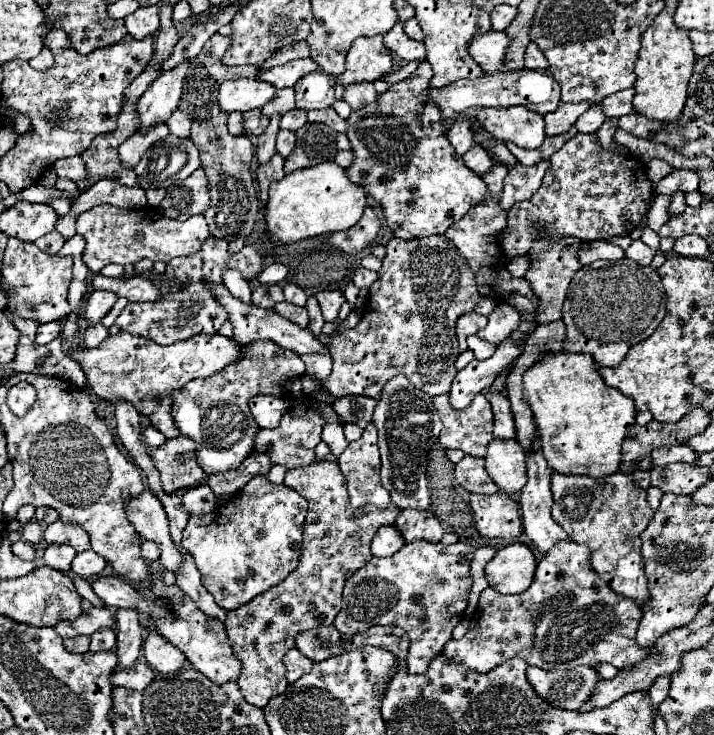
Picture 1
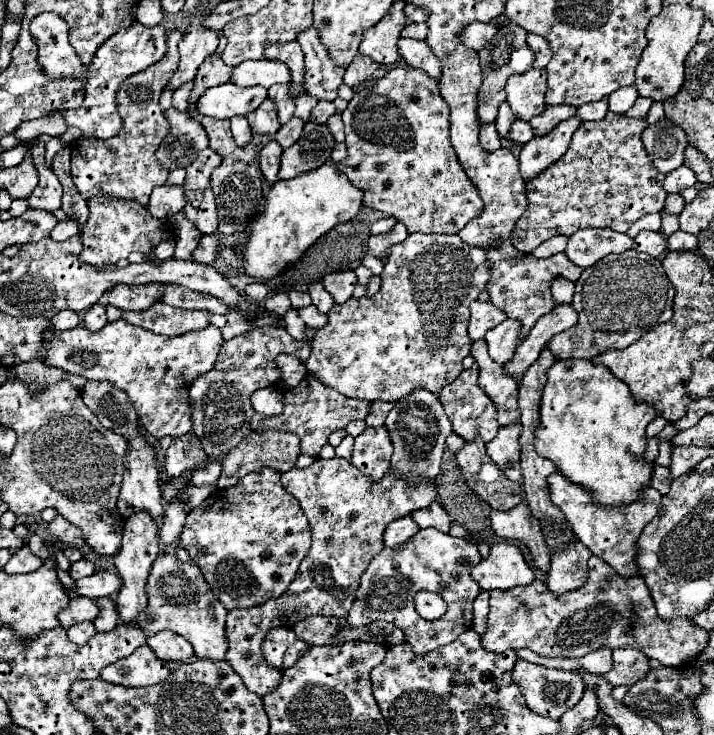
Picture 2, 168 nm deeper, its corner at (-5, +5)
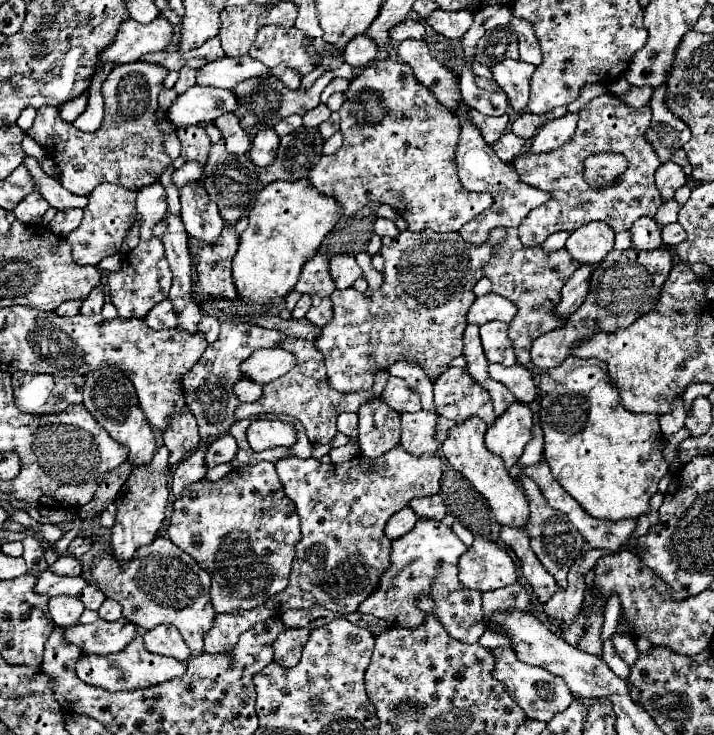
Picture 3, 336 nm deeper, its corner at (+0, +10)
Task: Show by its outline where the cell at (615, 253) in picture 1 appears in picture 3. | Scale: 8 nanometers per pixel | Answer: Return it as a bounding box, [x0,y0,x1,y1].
[566,222,614,264]

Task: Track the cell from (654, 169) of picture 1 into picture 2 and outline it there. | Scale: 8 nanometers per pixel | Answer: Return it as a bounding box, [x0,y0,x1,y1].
[643,119,687,173]

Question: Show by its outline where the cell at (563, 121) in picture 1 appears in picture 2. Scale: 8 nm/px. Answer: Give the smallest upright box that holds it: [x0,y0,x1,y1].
[529,105,575,135]

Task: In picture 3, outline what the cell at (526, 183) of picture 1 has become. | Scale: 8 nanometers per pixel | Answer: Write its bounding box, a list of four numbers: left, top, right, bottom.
[532,112,578,152]

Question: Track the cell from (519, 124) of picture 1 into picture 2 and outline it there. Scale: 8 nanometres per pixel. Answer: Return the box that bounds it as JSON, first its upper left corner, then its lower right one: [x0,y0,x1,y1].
[509,119,535,145]

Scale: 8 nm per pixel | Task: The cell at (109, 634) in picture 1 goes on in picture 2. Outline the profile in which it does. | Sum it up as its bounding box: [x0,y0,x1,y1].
[93,597,119,633]

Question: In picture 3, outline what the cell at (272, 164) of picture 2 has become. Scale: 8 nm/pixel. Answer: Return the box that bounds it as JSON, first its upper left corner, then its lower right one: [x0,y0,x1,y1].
[250,128,280,166]

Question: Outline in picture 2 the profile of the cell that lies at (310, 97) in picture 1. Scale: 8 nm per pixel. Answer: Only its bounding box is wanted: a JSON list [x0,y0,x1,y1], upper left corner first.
[297,27,345,99]

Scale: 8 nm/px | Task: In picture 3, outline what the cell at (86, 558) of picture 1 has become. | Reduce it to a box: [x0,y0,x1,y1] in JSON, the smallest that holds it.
[50,554,82,576]

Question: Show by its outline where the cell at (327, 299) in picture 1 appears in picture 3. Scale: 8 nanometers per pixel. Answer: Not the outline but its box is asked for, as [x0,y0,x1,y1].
[330,254,362,290]

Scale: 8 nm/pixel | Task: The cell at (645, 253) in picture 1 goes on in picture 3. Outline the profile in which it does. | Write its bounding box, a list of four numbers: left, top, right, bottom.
[630,218,662,250]

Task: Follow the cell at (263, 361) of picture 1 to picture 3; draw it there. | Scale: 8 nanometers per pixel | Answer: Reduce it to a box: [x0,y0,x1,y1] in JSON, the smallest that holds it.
[182,322,286,440]

